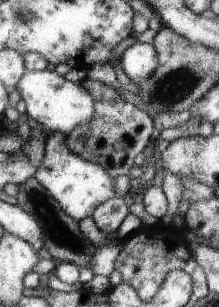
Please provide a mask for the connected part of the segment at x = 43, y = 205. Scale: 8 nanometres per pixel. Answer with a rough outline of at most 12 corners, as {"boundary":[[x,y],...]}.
{"boundary":[[34,177],[18,184],[17,205],[46,234],[44,255],[87,266],[92,244]]}

